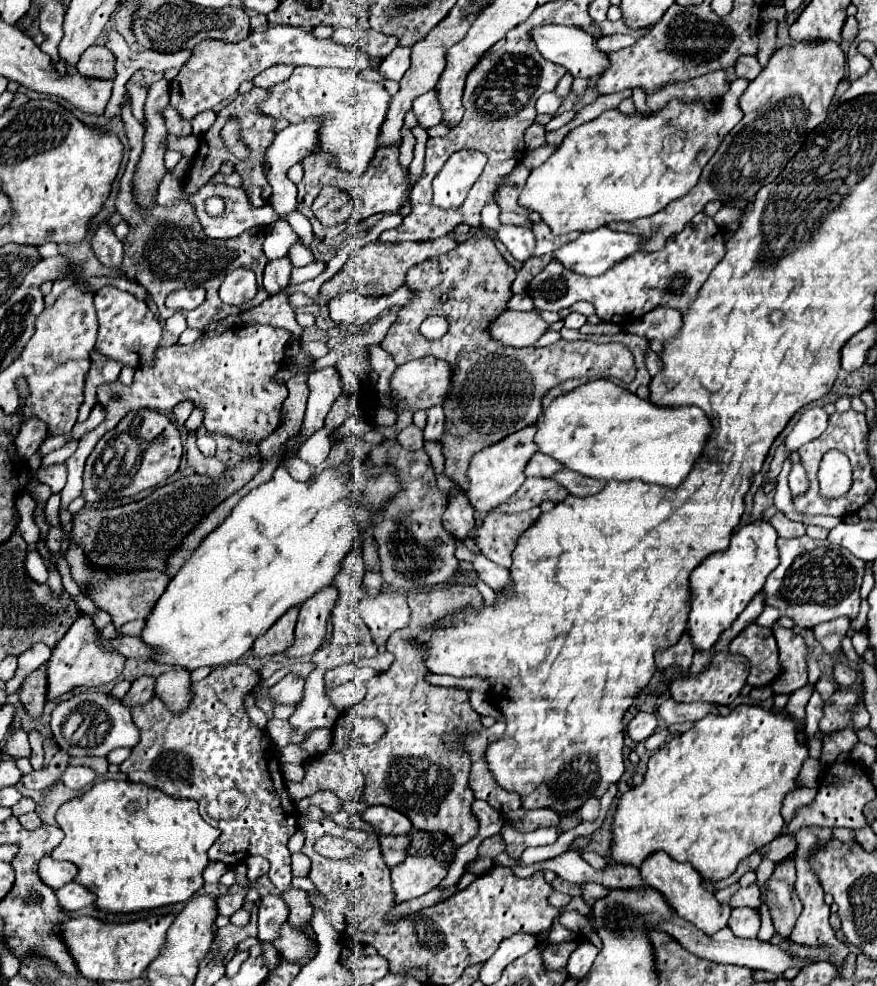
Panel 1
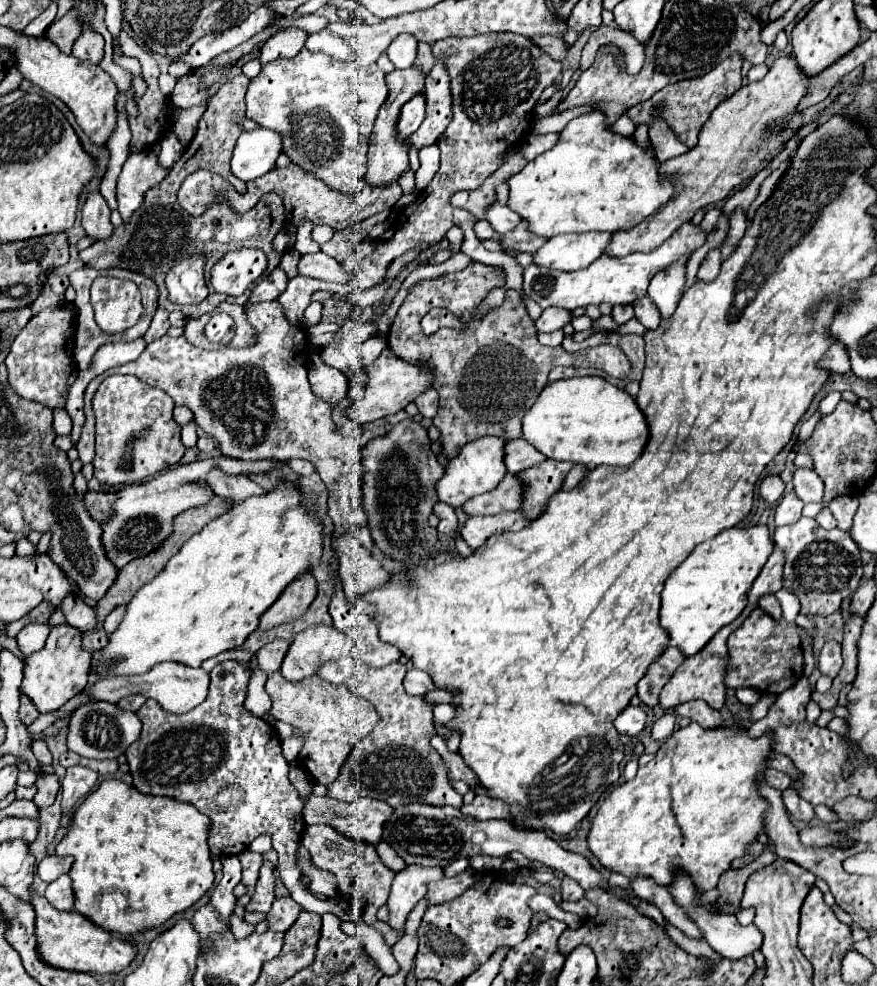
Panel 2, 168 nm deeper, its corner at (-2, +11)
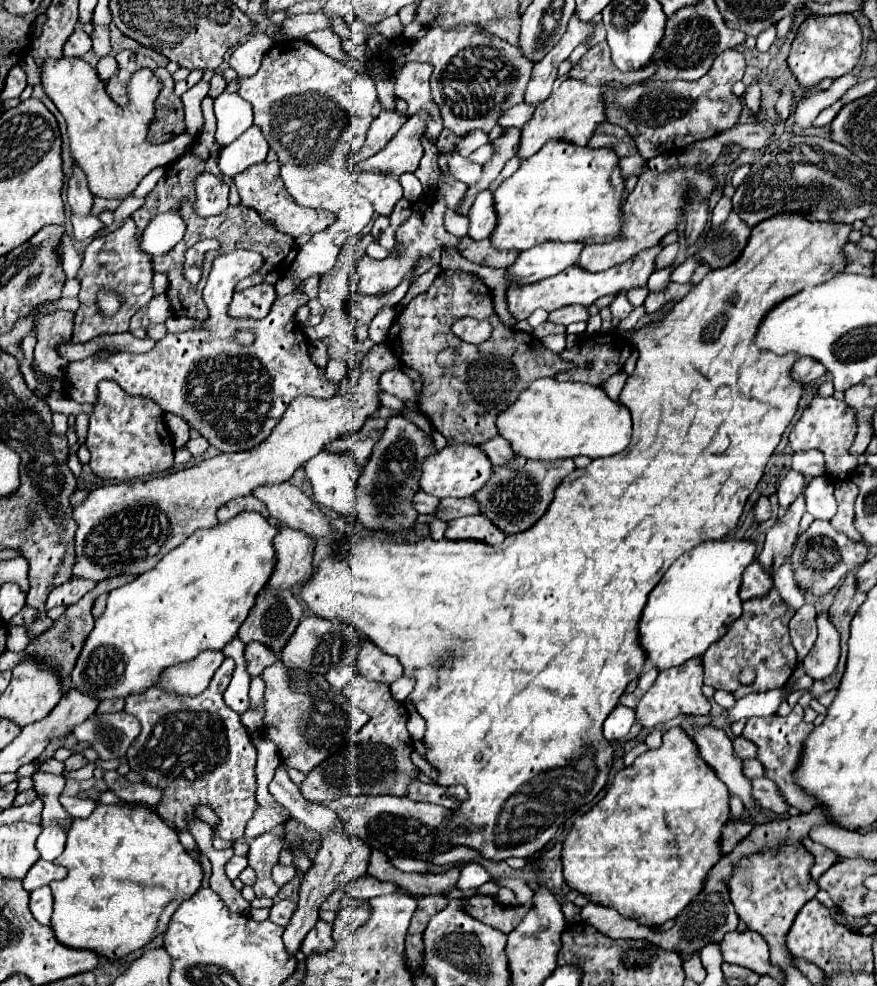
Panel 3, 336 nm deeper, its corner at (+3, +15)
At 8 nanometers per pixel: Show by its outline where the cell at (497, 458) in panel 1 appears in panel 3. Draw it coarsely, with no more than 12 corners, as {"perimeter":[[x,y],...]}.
{"perimeter":[[476,444],[426,458],[420,488],[436,498],[476,494],[492,476]]}

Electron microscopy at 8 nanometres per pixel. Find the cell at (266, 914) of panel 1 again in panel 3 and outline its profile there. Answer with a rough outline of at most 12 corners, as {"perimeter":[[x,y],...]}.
{"perimeter":[[290,898],[276,902],[270,908],[270,920],[286,926],[296,910]]}

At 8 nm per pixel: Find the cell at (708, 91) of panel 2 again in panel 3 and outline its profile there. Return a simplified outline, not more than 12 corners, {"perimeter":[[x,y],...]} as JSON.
{"perimeter":[[740,50],[706,76],[606,94],[608,122],[654,158],[732,128]]}

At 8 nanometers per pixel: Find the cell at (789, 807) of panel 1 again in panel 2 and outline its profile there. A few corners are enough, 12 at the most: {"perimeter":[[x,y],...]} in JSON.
{"perimeter":[[773,768],[765,770],[765,780],[777,790],[791,786],[791,778]]}

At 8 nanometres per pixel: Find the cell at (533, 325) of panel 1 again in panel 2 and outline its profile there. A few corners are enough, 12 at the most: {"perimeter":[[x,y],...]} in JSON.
{"perimeter":[[547,308],[535,322],[539,332],[555,332],[571,322],[571,312]]}

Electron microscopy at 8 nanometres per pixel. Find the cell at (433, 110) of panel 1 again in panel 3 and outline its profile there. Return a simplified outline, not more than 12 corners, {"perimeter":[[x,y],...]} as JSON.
{"perimeter":[[382,110],[364,146],[352,154],[360,162],[378,154],[402,128],[408,114]]}

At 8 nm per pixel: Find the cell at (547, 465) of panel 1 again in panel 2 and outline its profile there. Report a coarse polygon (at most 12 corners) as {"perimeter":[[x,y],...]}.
{"perimeter":[[523,438],[505,444],[505,468],[523,472],[543,460]]}

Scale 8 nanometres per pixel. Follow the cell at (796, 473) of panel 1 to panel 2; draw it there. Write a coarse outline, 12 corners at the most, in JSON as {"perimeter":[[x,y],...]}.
{"perimeter":[[815,470],[793,476],[803,502],[823,502],[823,480]]}

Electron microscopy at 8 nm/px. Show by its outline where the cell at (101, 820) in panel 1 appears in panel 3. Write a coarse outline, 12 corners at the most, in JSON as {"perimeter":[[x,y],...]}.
{"perimeter":[[142,802],[74,818],[50,884],[62,944],[162,934],[202,864]]}

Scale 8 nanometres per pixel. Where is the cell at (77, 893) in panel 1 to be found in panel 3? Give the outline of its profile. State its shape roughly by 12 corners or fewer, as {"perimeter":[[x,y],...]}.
{"perimeter":[[50,886],[30,892],[30,910],[40,924],[48,924],[54,898]]}

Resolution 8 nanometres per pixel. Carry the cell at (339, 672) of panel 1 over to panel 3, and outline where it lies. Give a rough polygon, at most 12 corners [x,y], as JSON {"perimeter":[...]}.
{"perimeter":[[336,666],[326,674],[334,688],[342,690],[354,674],[354,666]]}

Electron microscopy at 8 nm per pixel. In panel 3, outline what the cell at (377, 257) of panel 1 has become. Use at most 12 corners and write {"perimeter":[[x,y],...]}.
{"perimeter":[[310,276],[300,289],[309,299],[318,298],[320,276]]}

